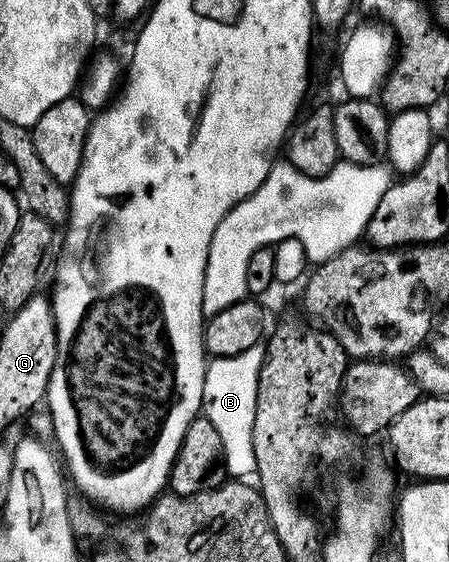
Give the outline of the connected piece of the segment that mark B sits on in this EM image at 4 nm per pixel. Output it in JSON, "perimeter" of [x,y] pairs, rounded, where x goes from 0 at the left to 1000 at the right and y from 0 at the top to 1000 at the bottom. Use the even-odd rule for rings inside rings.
{"perimeter":[[[577,610],[541,625],[532,632],[477,635],[463,642],[452,680],[452,738],[465,746],[470,758],[488,765],[497,826],[510,831],[510,847],[519,851],[546,851],[552,840],[575,838],[577,829],[568,822],[568,801],[563,799],[563,760],[568,758],[568,715],[572,714],[575,687],[572,667],[579,665],[584,644],[590,641],[590,612]]]}

